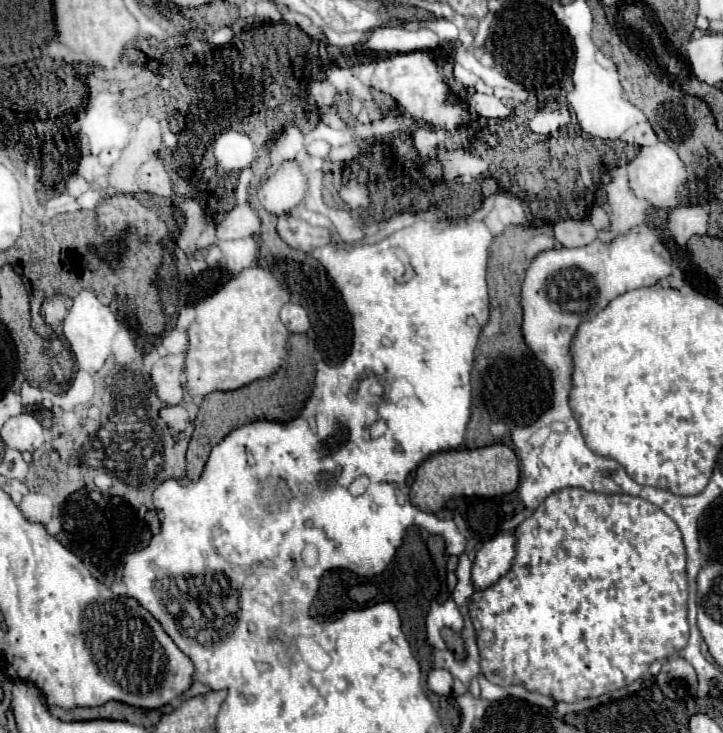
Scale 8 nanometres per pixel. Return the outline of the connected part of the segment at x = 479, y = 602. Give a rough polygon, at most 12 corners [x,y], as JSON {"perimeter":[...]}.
{"perimeter":[[550,494],[474,590],[482,674],[556,702],[688,640],[682,534]]}

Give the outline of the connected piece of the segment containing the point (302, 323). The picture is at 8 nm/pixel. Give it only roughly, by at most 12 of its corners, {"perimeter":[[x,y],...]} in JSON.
{"perimeter":[[300,304],[282,306],[280,320],[290,332],[310,328],[308,314]]}

